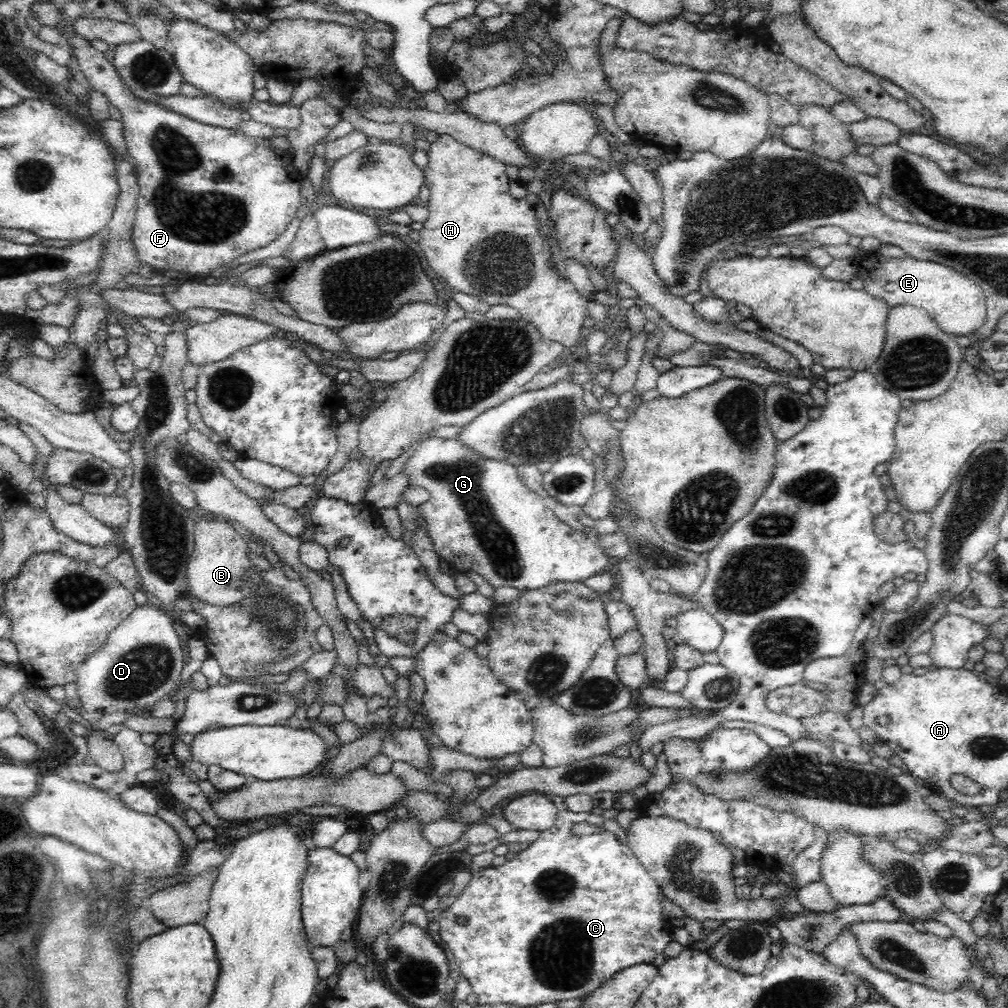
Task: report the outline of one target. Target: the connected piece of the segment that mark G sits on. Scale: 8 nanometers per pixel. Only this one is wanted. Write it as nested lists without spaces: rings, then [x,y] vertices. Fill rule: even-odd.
[[[426,436],[413,448],[400,473],[406,475],[409,484],[426,488],[430,493],[430,499],[417,506],[417,511],[424,519],[426,534],[432,539],[435,551],[458,573],[478,572],[495,588],[513,586],[529,591],[553,582],[583,581],[611,567],[607,553],[595,540],[554,515],[557,500],[530,490],[513,464],[482,457],[456,439]]]

